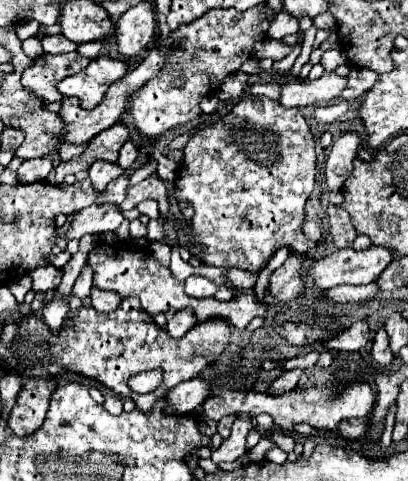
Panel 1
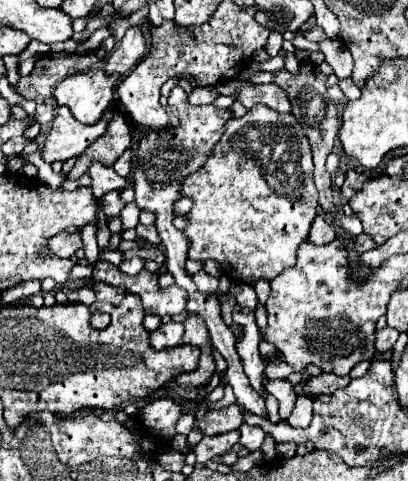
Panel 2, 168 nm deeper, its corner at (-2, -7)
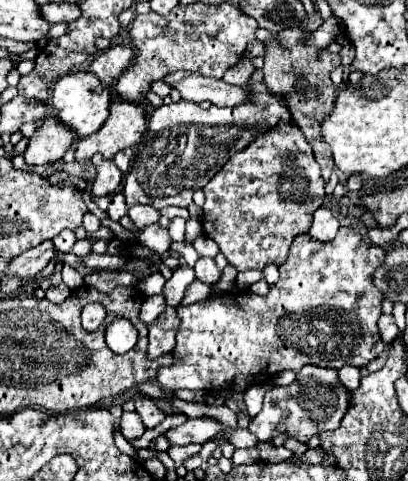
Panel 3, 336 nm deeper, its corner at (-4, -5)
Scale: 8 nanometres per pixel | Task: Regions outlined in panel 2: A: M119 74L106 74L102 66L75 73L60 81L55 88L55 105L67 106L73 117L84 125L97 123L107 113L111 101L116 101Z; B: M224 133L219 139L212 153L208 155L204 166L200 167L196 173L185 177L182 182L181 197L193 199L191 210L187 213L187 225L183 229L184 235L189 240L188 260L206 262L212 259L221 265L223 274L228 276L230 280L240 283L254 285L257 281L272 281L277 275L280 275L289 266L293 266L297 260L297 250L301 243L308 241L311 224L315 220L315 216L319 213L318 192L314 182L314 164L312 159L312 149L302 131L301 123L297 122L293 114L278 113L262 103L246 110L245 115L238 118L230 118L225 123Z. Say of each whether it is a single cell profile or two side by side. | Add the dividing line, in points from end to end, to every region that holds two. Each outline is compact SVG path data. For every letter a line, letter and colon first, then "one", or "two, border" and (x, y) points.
A: one
B: one

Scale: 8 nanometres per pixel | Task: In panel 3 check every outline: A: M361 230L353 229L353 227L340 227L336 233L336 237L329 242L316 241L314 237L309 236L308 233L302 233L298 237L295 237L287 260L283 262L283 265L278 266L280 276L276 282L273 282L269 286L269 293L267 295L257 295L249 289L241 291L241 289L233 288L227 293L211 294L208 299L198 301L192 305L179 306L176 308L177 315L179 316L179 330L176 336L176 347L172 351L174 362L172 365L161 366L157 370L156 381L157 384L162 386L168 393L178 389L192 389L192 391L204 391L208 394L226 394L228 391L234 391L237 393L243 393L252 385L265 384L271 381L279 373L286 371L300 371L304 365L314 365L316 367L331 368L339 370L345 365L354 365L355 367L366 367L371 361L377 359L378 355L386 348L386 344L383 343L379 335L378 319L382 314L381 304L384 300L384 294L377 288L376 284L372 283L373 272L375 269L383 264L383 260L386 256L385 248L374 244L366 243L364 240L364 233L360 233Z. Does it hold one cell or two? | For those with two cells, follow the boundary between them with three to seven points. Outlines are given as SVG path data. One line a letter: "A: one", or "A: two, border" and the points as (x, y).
A: one

